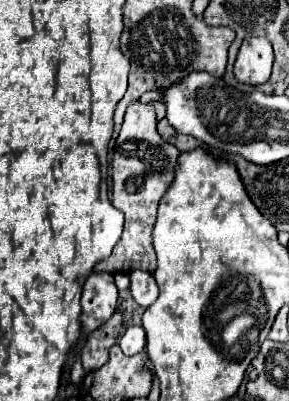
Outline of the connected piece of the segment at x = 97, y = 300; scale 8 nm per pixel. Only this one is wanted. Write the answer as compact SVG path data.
M93 272L87 278L81 294L83 336L79 344L83 344L85 336L91 334L91 330L99 328L105 320L109 320L109 316L115 312L115 304L117 304L117 286L113 274Z

